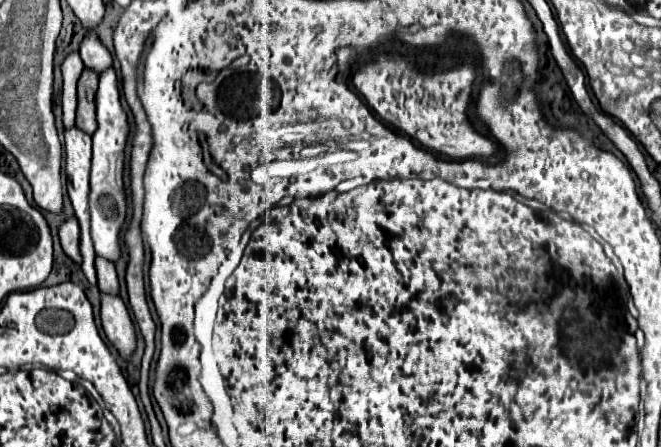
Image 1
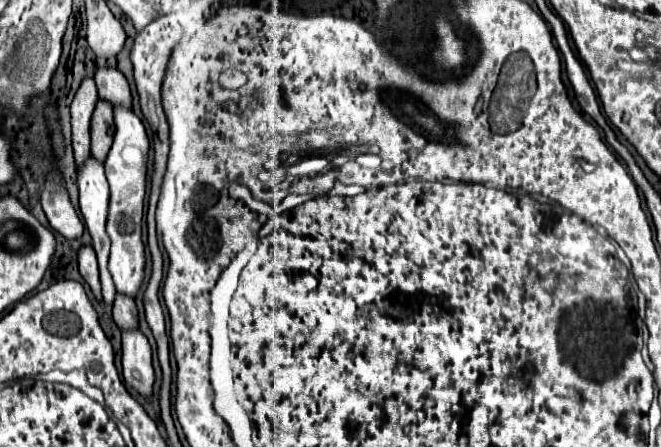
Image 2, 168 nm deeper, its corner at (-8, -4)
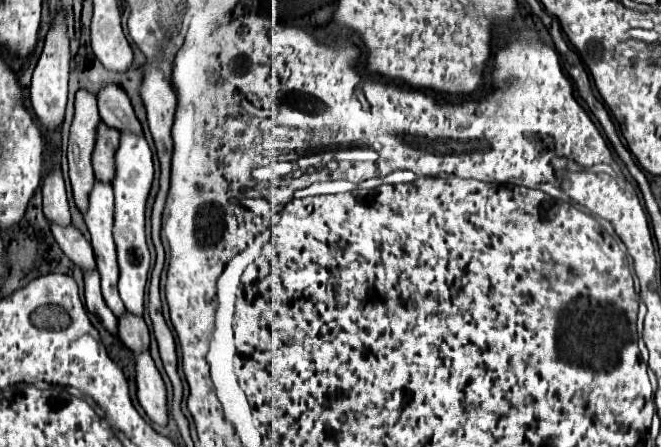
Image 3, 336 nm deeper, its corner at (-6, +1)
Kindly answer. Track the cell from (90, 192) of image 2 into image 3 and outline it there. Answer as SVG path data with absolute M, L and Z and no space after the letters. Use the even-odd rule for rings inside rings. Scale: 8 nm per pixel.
M95 181L95 187L89 195L89 209L85 213L85 225L91 233L91 245L93 245L97 269L99 269L99 275L101 275L101 291L103 291L105 303L115 313L115 317L119 317L119 313L125 311L125 305L123 305L119 291L117 291L119 265L117 265L117 253L115 253L115 243L113 243L113 213L115 213L115 199L113 199L113 193L111 193L111 185Z

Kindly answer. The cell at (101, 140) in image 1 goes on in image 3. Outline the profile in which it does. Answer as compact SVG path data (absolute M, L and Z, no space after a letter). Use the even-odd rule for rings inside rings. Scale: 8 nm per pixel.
M121 133L121 145L115 155L117 173L113 179L115 191L115 227L113 237L119 255L119 293L129 313L137 313L143 317L143 301L145 301L145 285L149 273L149 249L145 239L145 205L153 185L153 153L145 141L145 137L133 133Z

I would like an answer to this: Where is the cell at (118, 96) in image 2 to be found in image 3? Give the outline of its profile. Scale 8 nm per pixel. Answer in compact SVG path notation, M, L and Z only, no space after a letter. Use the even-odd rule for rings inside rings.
M115 85L103 87L97 95L97 101L99 101L99 115L105 125L111 125L121 133L123 129L127 129L127 133L143 133L141 123L133 113L131 101L121 87Z

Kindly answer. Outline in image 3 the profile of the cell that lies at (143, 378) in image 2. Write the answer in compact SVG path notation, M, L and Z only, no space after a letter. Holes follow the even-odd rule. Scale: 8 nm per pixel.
M149 353L135 355L137 361L137 397L147 417L157 425L167 425L167 389Z

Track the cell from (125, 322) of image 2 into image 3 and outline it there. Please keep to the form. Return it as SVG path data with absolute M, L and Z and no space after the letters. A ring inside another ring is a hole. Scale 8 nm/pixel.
M125 313L119 319L119 339L133 353L149 351L149 345L151 345L151 337L149 337L149 329L145 321L133 313Z

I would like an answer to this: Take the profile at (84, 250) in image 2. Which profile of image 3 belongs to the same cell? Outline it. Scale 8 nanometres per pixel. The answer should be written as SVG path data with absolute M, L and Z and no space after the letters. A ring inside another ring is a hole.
M97 271L85 273L85 305L87 305L89 313L99 317L99 321L103 323L103 327L109 333L117 335L117 329L115 329L117 317L111 313L111 309L103 301L103 295L101 295L101 289L99 289L99 273Z

